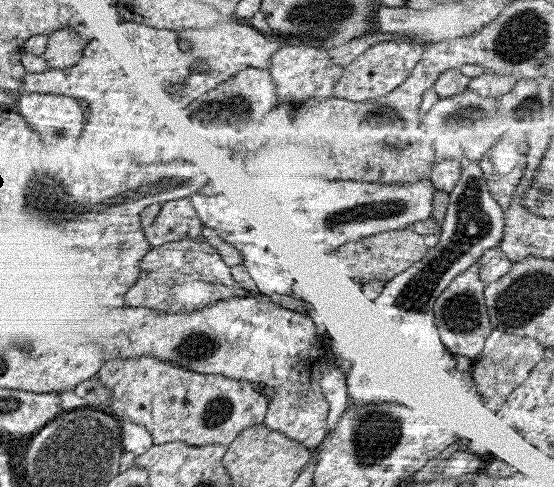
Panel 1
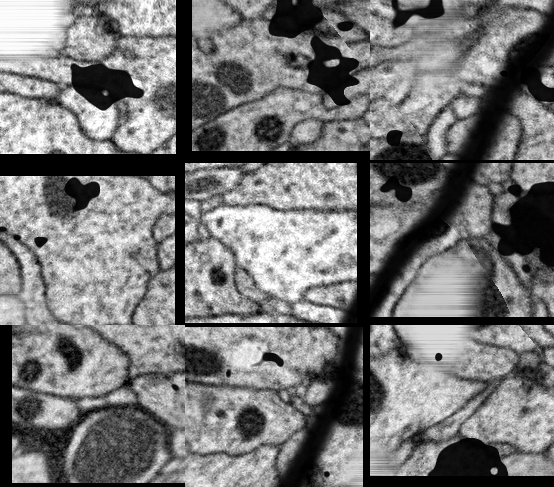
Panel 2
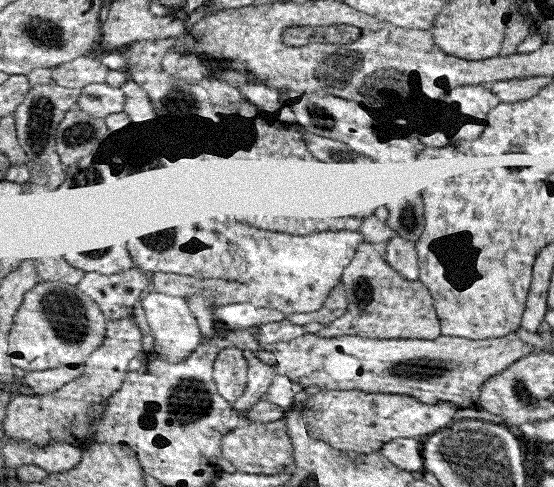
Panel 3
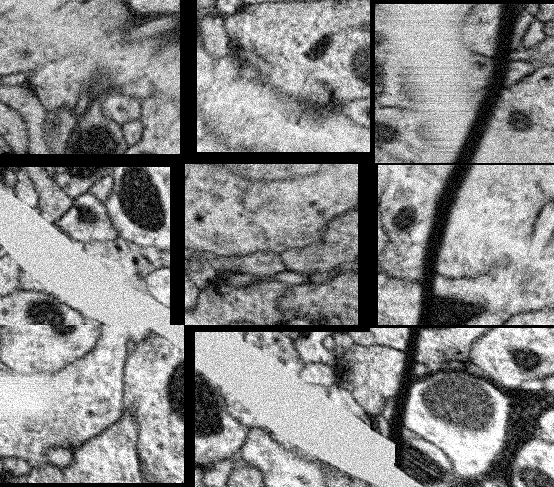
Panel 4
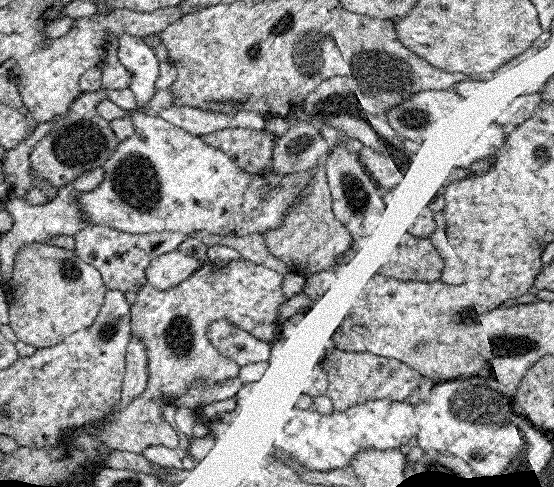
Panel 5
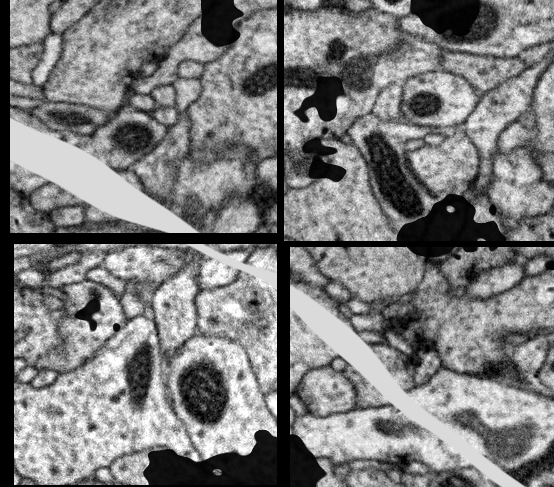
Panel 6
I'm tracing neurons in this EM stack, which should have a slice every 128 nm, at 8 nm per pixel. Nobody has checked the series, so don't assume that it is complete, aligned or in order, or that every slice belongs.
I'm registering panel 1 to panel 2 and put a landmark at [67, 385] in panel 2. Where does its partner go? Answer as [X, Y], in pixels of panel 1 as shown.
[30, 386]

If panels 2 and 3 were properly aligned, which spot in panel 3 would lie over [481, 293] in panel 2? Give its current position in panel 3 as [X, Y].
[59, 312]

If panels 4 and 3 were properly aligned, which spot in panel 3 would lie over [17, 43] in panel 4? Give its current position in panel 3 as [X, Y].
[12, 42]

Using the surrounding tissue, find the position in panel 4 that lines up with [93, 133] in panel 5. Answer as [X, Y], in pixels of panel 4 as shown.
[113, 134]

